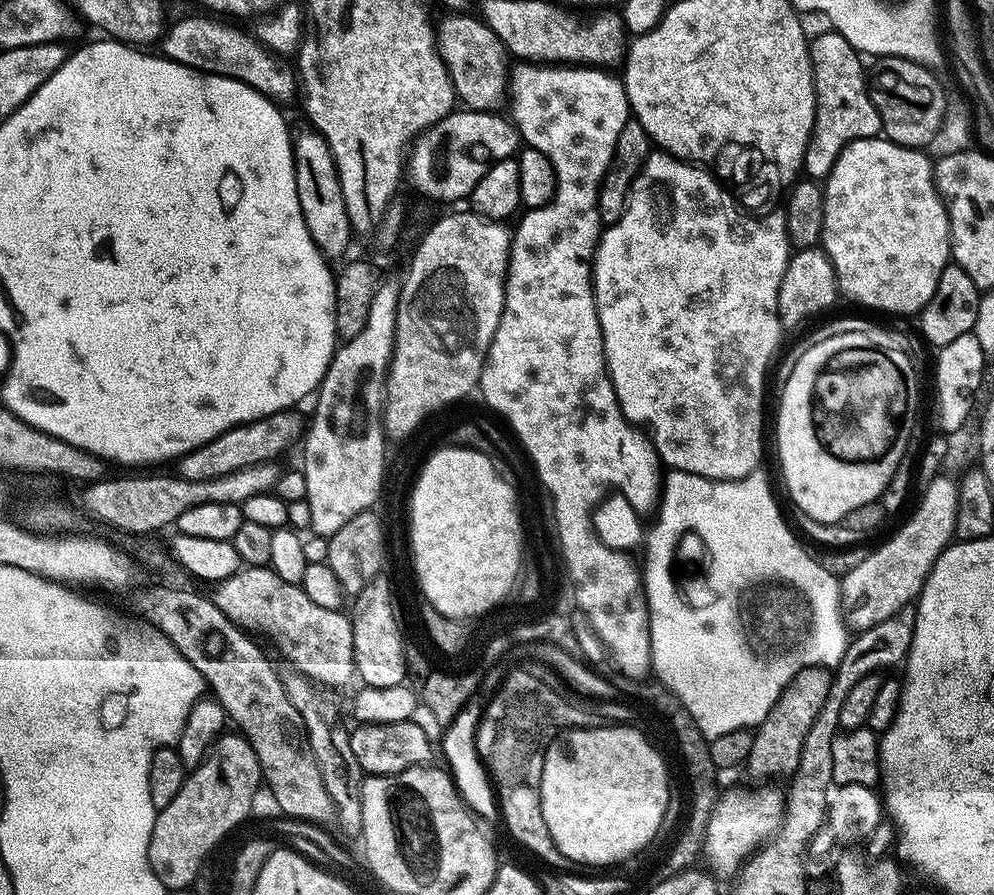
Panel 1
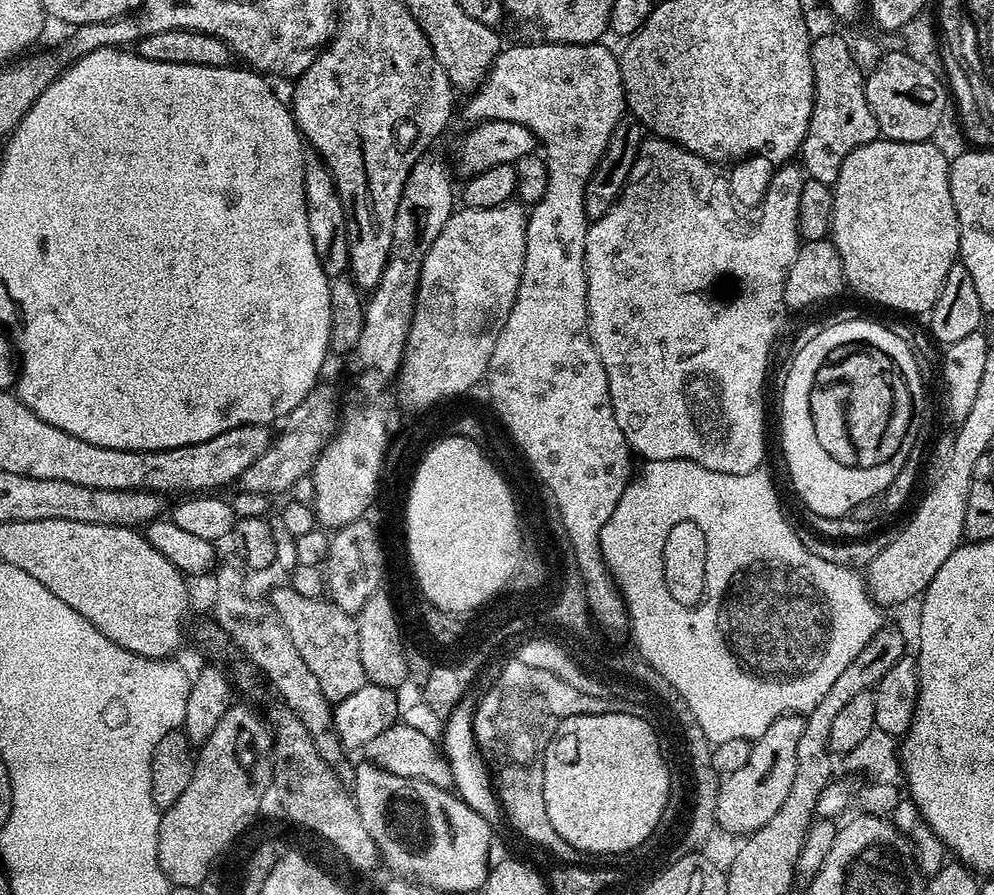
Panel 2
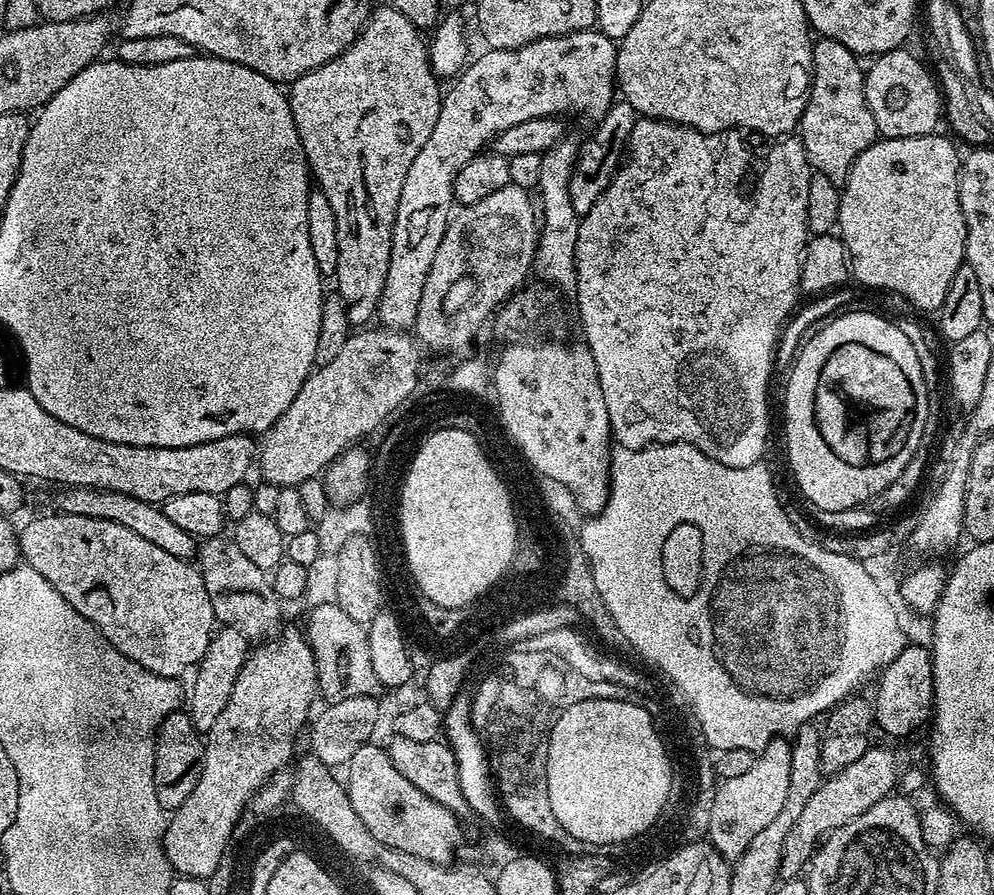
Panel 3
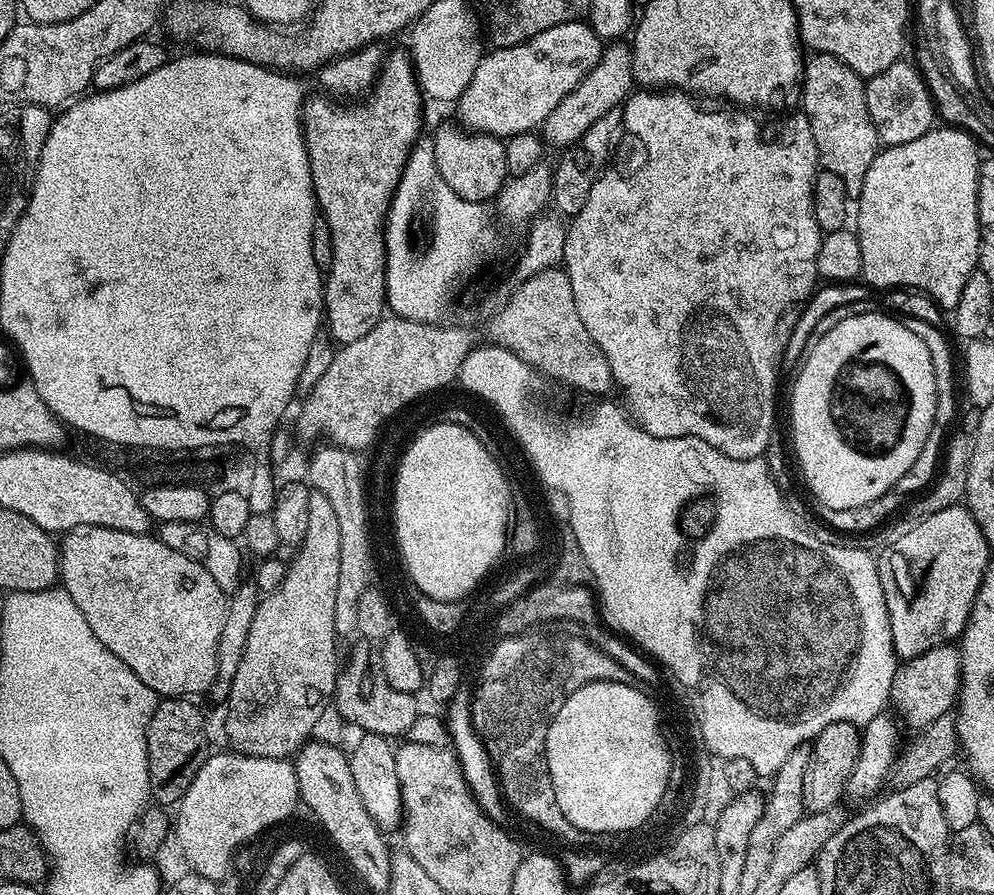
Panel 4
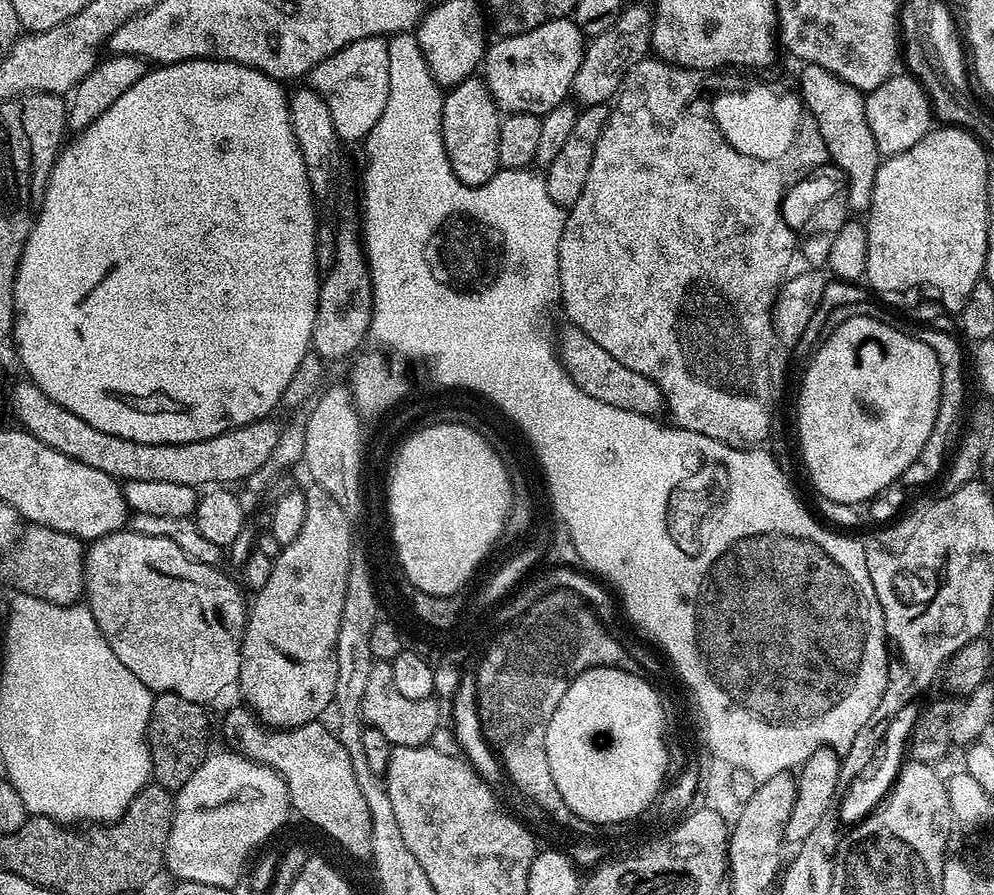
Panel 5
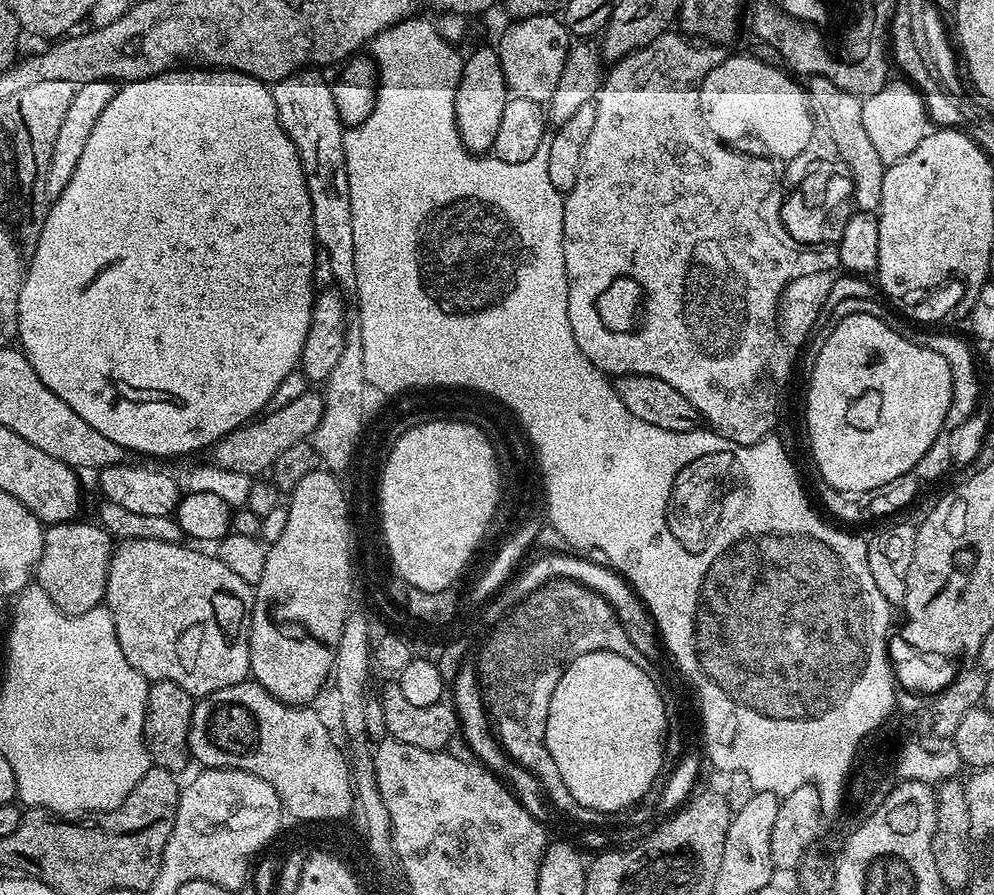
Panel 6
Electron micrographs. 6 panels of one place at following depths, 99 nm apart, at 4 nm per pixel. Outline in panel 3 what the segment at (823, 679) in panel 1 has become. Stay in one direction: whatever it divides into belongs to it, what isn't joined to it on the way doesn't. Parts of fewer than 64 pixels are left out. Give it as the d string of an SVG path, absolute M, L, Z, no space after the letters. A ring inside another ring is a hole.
M773 738L761 748L754 766L739 778L720 780L710 806L710 826L706 837L725 860L734 862L754 842L754 837L777 816L790 787L790 754L792 745L787 739Z

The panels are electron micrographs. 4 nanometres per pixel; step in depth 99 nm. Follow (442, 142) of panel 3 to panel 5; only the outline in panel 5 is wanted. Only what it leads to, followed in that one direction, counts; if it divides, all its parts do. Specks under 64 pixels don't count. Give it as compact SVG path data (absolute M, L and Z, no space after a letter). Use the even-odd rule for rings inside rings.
M572 19L551 20L542 26L534 26L534 30L526 30L526 34L517 36L500 36L487 45L482 63L482 78L488 83L488 93L496 101L497 109L505 113L534 112L543 114L554 110L559 104L569 99L574 74L578 74L578 66L584 57L586 38L578 30Z

